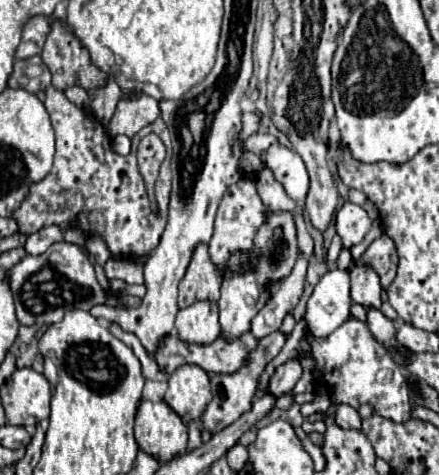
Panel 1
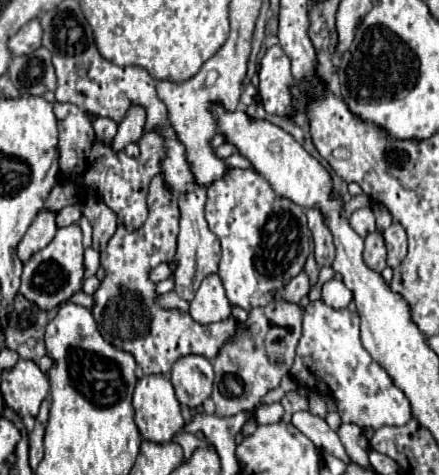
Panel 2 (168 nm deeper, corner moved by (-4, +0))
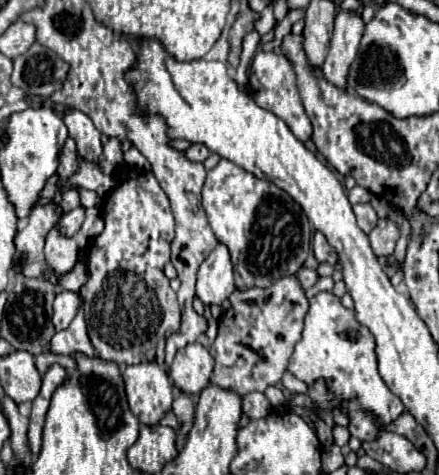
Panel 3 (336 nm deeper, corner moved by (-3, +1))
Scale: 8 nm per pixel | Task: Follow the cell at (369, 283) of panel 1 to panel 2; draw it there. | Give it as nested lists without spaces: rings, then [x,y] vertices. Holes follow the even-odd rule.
[[[373,231],[365,237],[365,251],[363,251],[363,259],[369,267],[373,267],[375,271],[383,271],[387,267],[385,259],[387,259],[387,249],[385,249],[385,241],[383,241],[383,233],[381,231]]]

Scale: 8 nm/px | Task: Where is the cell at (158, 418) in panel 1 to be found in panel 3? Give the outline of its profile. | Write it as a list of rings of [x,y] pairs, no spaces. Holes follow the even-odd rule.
[[[148,362],[124,370],[126,396],[130,410],[144,426],[158,424],[172,410],[174,390],[162,366]]]

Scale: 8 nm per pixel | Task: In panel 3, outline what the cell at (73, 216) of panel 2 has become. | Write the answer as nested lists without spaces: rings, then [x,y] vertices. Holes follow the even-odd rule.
[[[66,190],[66,192],[64,192],[64,200],[62,200],[62,212],[68,214],[68,210],[76,210],[76,206],[80,206],[78,192]]]

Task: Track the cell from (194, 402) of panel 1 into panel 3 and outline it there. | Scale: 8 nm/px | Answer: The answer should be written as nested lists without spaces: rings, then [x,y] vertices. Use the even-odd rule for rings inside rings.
[[[194,342],[176,352],[174,362],[170,366],[170,378],[178,390],[184,390],[184,394],[190,396],[198,394],[210,384],[212,370],[214,358],[202,344]]]

